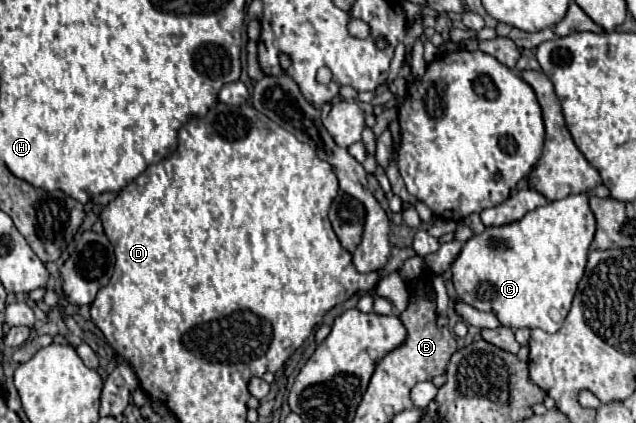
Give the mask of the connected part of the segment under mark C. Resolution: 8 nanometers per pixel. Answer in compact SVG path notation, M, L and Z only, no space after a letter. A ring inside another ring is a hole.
M586 193L568 195L566 199L552 201L546 207L538 207L530 211L522 221L502 227L486 227L480 235L474 235L464 243L458 259L452 263L454 289L464 303L476 307L478 311L492 311L504 327L538 327L546 333L556 333L572 307L576 287L584 275L594 233L596 219L592 215L592 209L588 207Z

